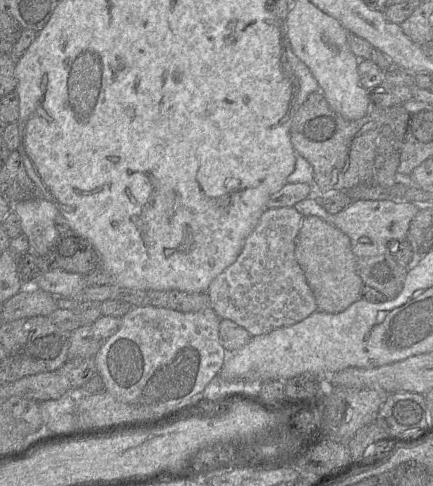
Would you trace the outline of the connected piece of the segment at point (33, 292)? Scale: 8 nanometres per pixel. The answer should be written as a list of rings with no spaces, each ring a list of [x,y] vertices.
[[[23,287],[1,306],[1,324],[35,316],[49,316],[58,307],[57,298],[37,287]]]

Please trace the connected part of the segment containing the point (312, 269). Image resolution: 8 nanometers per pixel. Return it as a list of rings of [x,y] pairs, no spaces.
[[[303,216],[296,238],[295,256],[314,295],[317,310],[330,314],[340,313],[362,298],[364,283],[357,272],[358,257],[352,251],[350,238],[330,221],[317,216]]]

